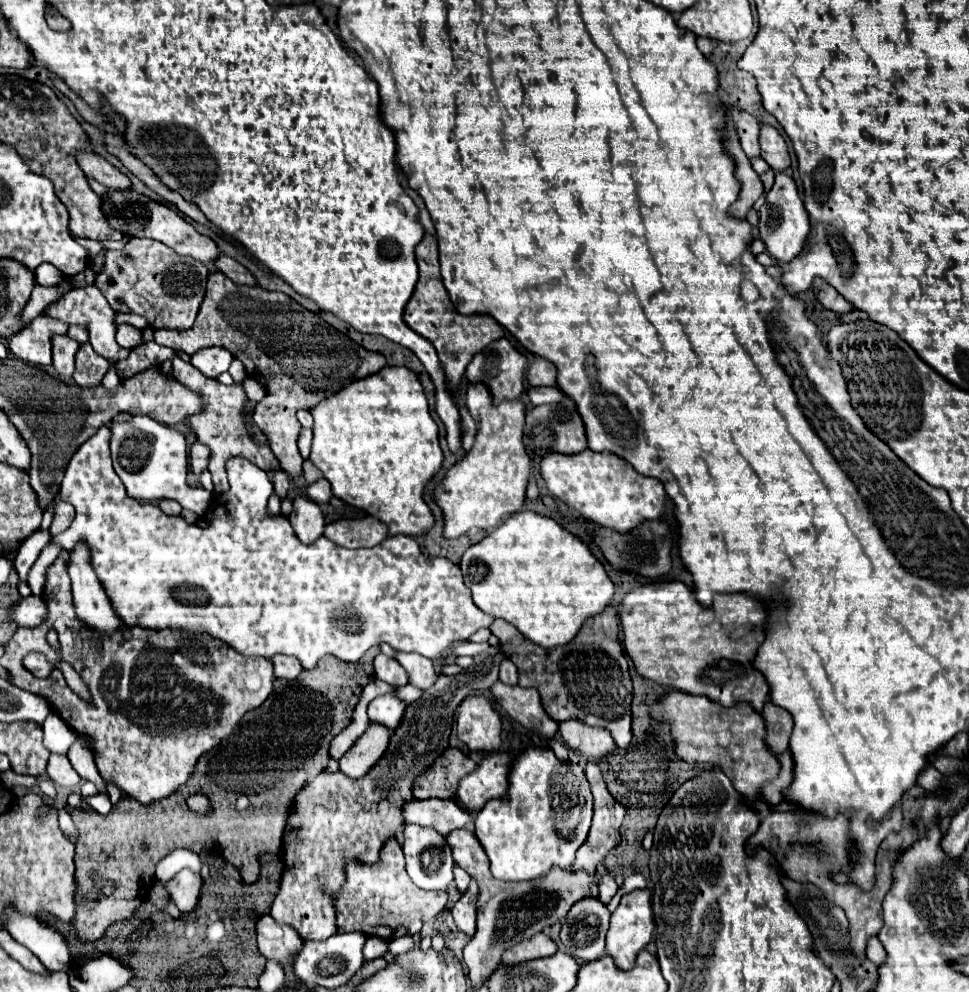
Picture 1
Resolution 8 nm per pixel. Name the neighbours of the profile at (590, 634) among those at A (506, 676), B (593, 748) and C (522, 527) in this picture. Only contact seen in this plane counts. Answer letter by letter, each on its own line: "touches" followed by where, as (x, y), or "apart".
A: touches (515, 667)
B: touches (593, 725)
C: touches (539, 644)

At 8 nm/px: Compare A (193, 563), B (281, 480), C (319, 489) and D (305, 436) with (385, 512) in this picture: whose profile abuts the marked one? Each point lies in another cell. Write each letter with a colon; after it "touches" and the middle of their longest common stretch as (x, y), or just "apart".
A: touches (404, 534)
B: apart
C: touches (329, 484)
D: touches (311, 443)

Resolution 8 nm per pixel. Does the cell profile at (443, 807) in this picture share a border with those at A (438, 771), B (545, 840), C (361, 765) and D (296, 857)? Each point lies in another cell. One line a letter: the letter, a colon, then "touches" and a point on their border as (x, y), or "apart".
A: touches (432, 797)
B: touches (474, 820)
C: apart
D: touches (402, 809)

